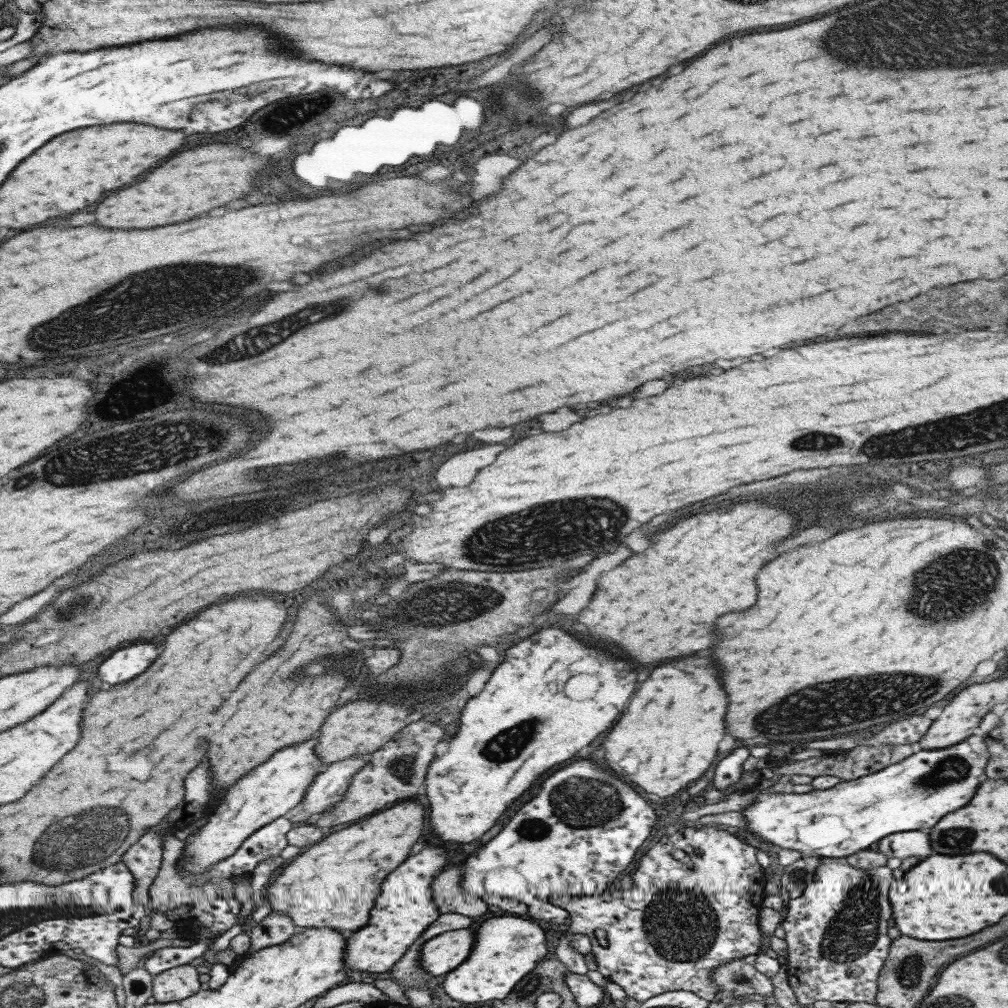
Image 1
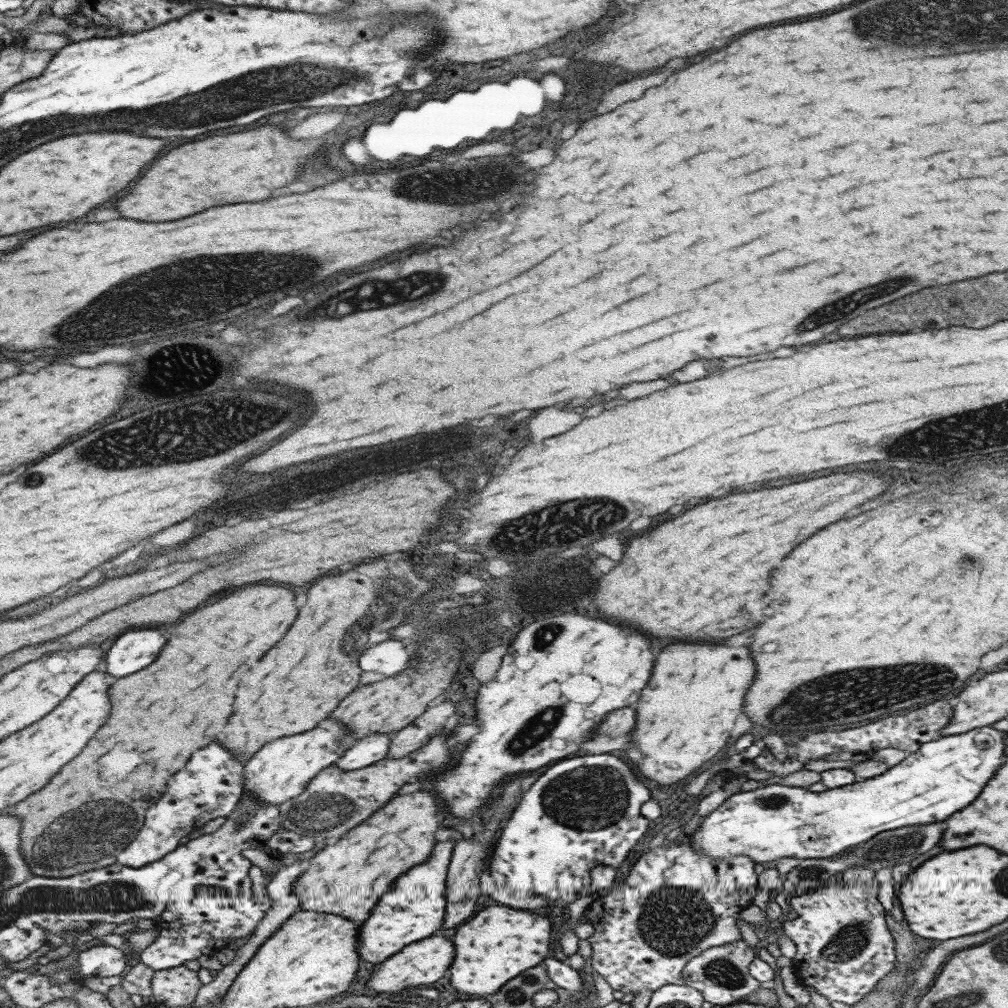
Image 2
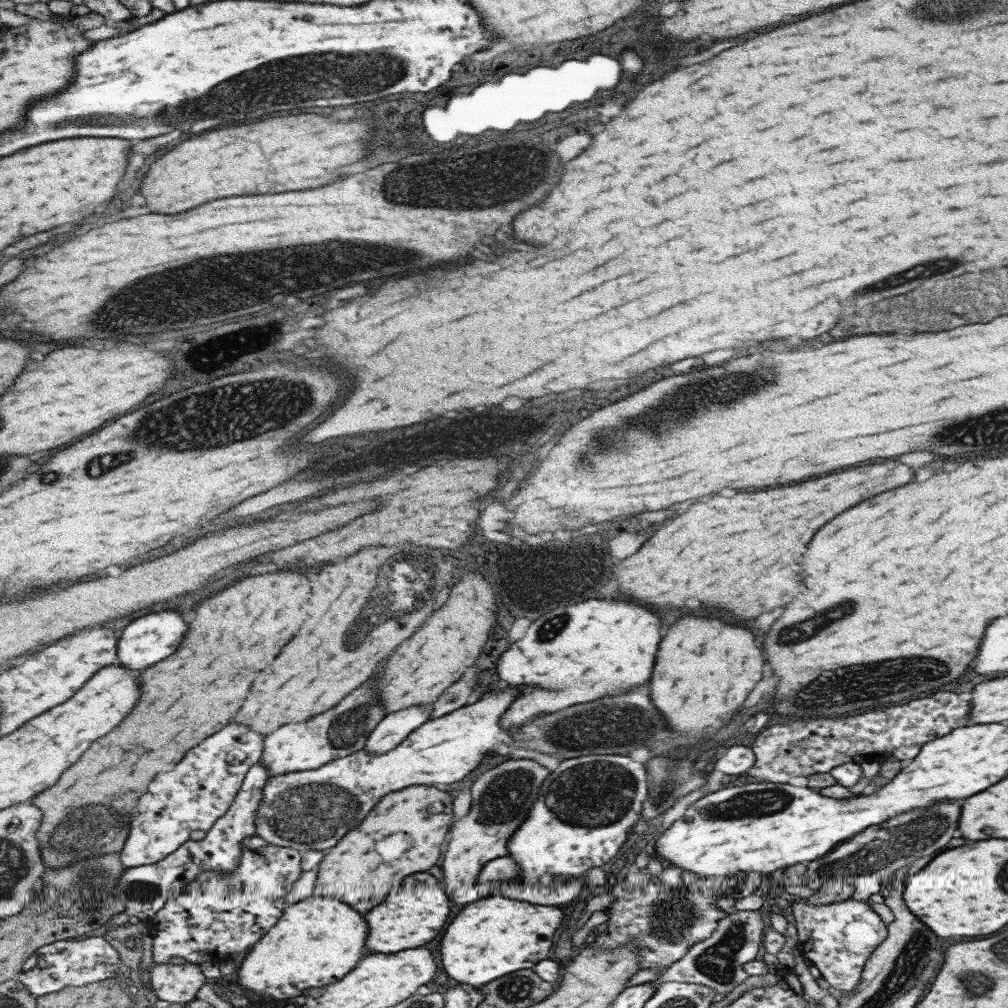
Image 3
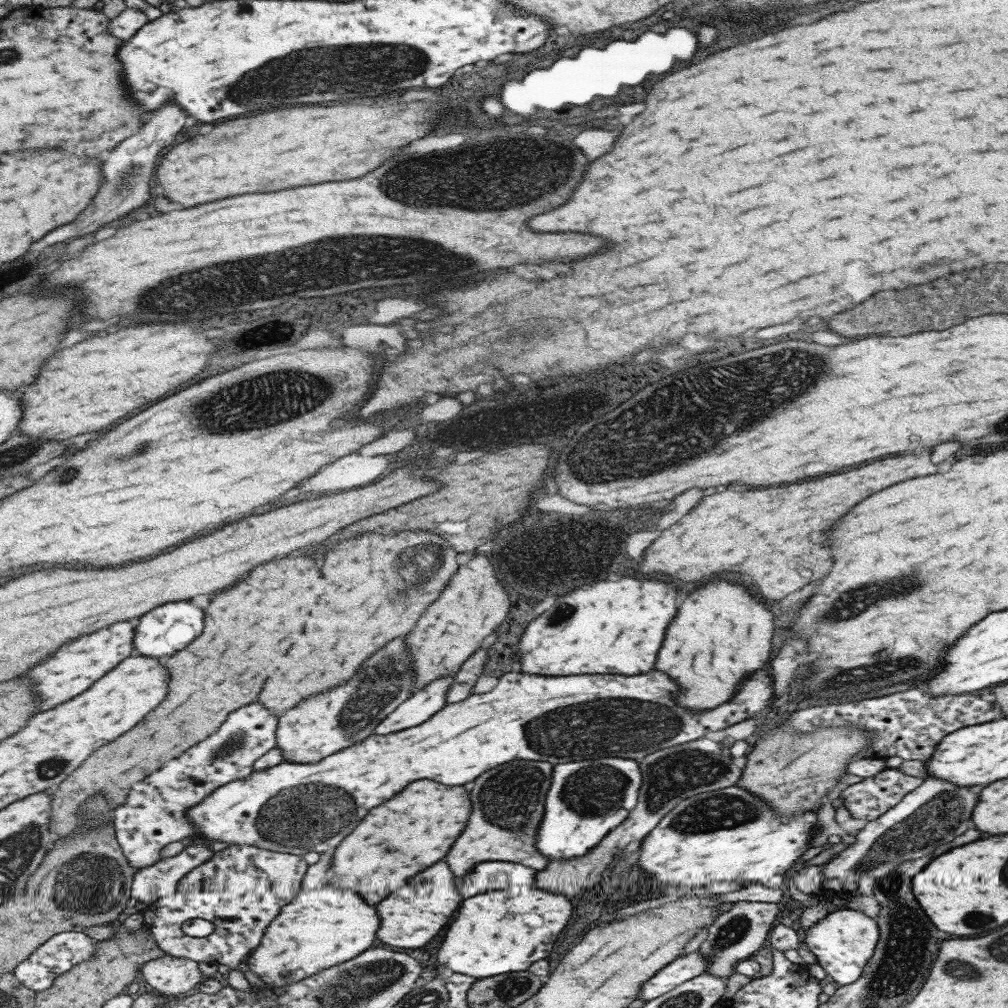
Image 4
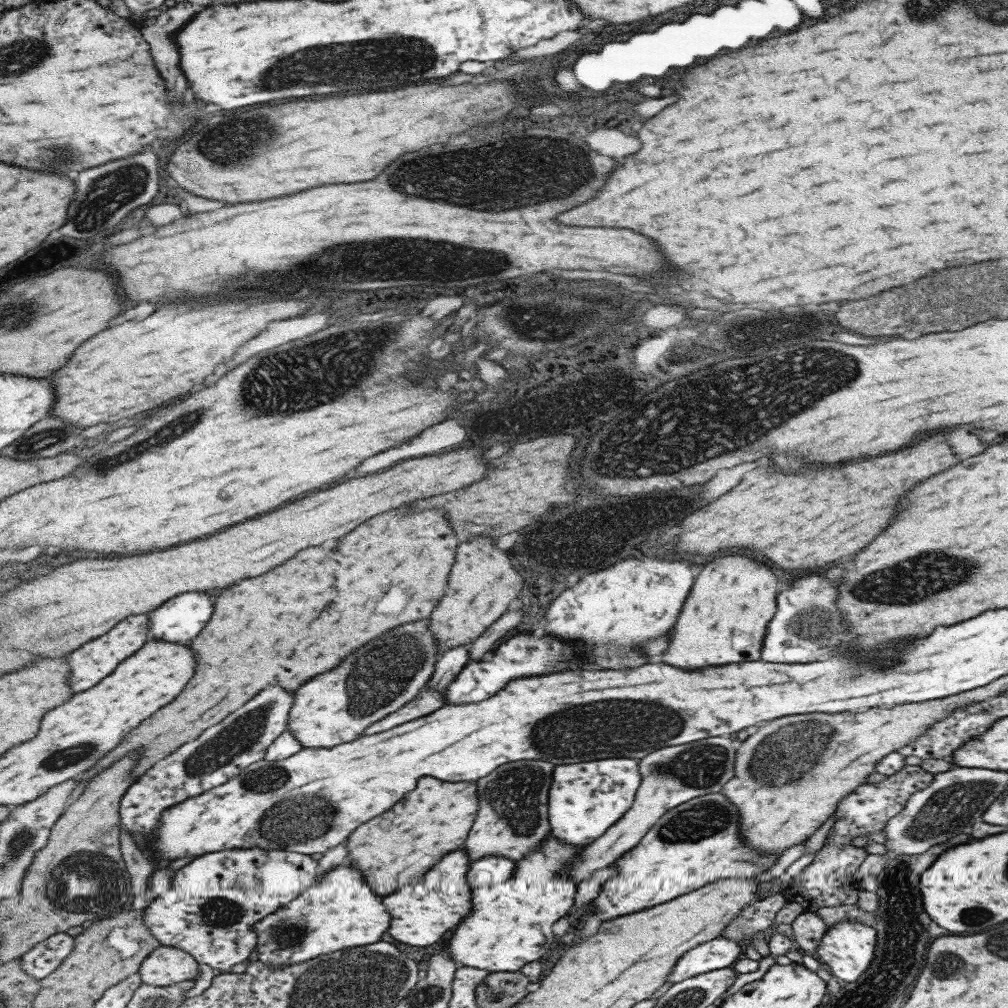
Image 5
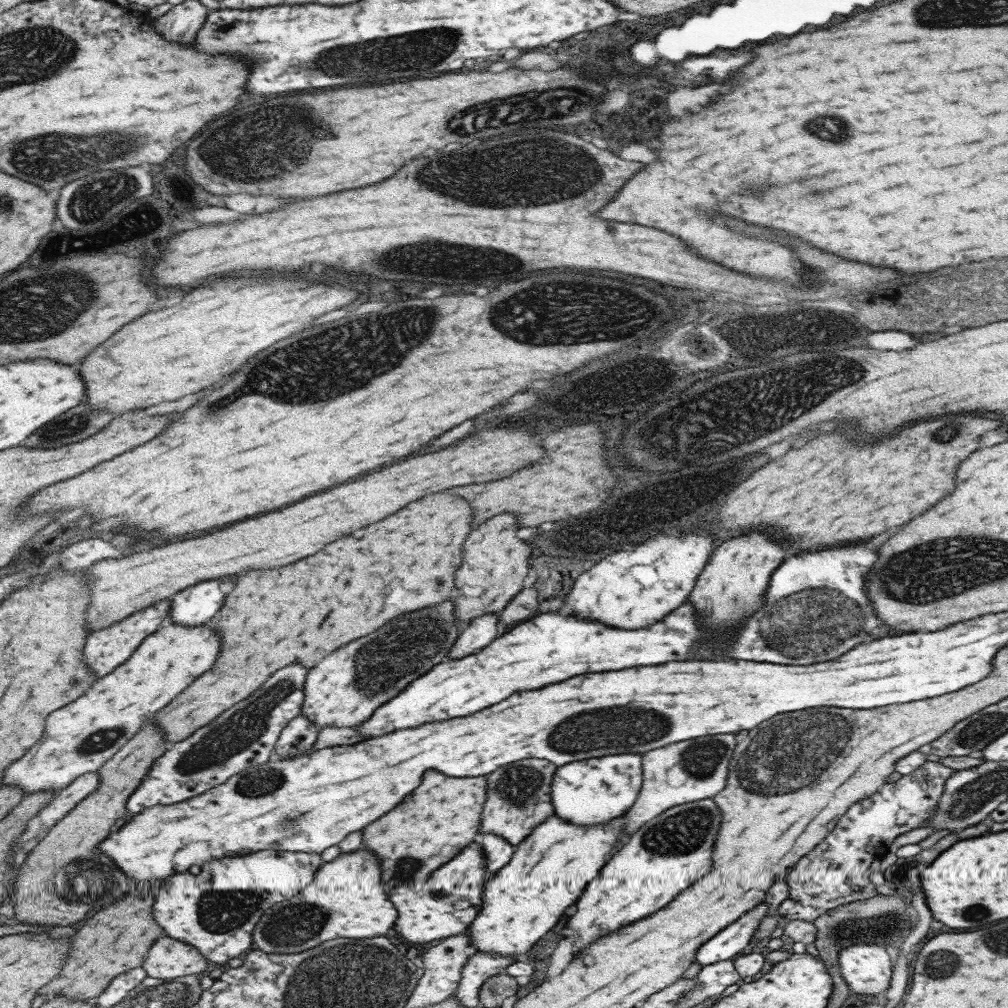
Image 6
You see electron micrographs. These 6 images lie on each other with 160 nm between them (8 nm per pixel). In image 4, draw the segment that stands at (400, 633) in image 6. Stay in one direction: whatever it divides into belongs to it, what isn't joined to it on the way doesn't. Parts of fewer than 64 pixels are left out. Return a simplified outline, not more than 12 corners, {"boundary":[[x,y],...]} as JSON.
{"boundary":[[405,637],[278,716],[283,761],[375,734],[413,693]]}

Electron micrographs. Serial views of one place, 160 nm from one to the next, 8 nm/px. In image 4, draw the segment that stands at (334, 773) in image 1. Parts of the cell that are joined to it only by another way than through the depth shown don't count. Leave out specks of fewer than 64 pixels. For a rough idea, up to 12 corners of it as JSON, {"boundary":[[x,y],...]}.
{"boundary":[[452,676],[428,682],[375,726],[375,735],[415,726],[445,704]]}

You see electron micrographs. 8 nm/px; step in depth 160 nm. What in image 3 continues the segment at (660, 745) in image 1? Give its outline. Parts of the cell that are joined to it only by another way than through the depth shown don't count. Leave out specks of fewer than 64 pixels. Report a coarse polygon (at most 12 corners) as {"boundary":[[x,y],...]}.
{"boundary":[[685,614],[649,698],[679,736],[721,728],[761,680],[749,628]]}

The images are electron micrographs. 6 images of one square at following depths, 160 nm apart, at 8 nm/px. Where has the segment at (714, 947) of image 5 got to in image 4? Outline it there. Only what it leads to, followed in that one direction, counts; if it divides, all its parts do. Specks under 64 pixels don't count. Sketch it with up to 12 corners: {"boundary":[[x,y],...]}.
{"boundary":[[696,949],[675,957],[638,992],[651,1000],[706,970],[708,960]]}

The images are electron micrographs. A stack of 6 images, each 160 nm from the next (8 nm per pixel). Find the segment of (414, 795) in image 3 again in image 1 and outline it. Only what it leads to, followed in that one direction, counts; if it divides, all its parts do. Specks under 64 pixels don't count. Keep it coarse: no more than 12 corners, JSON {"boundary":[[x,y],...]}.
{"boundary":[[415,798],[330,833],[264,898],[295,926],[365,926],[423,830]]}

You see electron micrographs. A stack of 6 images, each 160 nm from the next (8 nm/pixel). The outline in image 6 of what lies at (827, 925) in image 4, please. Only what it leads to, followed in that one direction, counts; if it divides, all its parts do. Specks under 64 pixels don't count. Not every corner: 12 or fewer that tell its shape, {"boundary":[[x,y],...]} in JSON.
{"boundary":[[878,944],[838,952],[840,975],[855,994],[890,991],[891,955]]}

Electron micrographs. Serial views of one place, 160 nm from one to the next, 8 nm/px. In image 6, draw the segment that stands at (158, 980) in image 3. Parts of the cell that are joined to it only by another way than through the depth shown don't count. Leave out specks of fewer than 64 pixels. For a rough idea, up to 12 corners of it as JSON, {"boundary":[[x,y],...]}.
{"boundary":[[163,934],[140,967],[171,980],[203,972],[194,946]]}

